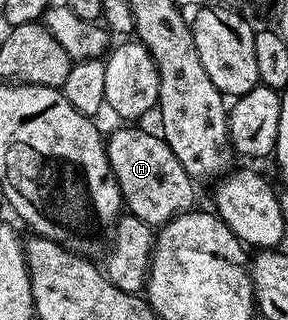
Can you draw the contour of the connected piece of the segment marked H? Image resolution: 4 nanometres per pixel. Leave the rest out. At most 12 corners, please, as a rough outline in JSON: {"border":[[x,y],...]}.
{"border":[[157,132],[105,138],[123,206],[152,227],[195,208],[196,182]]}

